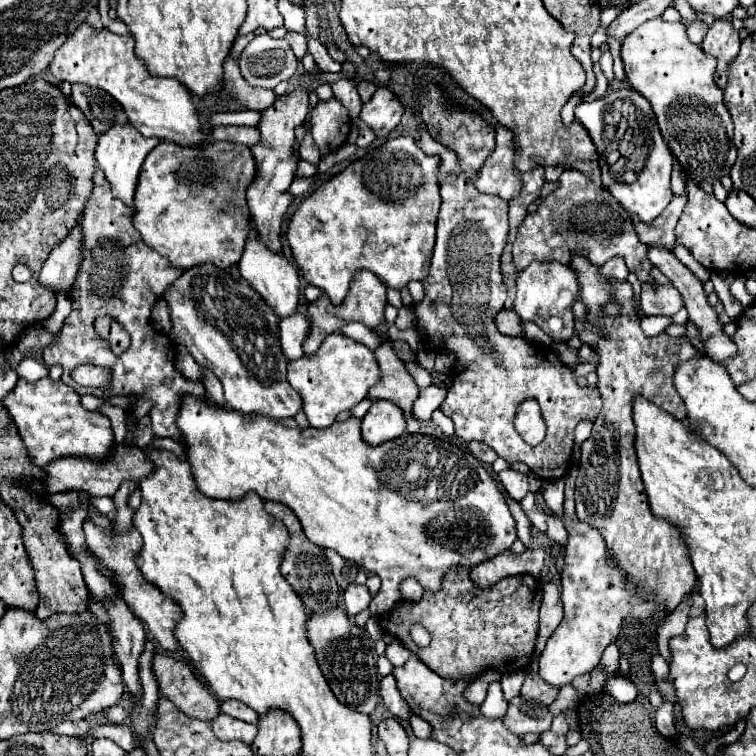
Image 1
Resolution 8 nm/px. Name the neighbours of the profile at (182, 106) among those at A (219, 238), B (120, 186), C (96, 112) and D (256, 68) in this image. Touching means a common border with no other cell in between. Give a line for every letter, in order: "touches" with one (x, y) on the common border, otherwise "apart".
A: touches (186, 145)
B: touches (142, 134)
C: touches (108, 93)
D: apart

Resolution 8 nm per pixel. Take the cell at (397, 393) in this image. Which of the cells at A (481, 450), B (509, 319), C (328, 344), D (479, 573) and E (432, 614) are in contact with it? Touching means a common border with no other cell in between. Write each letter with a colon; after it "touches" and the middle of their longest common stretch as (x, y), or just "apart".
A: apart
B: apart
C: touches (379, 373)
D: apart
E: apart

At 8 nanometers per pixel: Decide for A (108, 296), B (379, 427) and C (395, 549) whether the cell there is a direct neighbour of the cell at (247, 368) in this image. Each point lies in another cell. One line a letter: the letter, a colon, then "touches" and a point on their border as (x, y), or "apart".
A: touches (171, 284)
B: apart
C: touches (271, 417)

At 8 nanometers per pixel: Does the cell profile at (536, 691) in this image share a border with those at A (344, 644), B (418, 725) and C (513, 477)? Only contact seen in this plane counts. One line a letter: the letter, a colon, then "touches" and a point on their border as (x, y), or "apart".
A: apart
B: apart
C: apart

